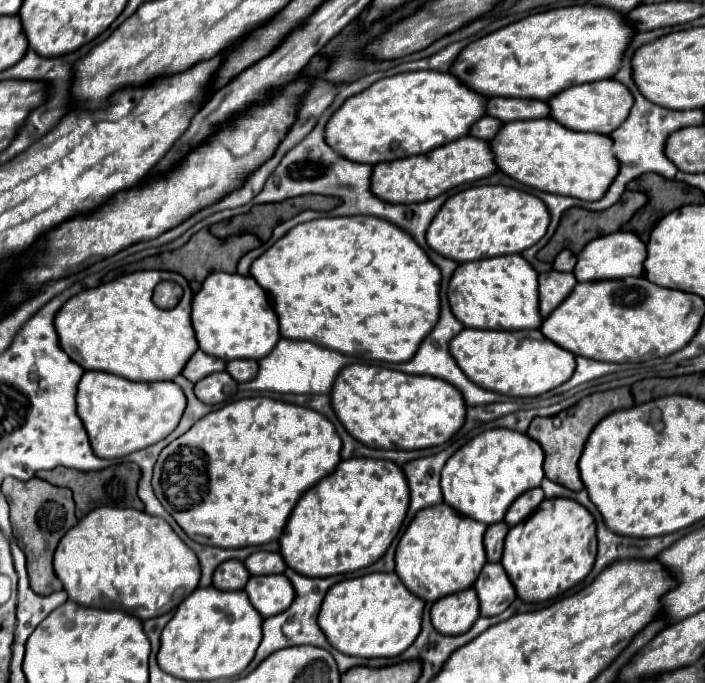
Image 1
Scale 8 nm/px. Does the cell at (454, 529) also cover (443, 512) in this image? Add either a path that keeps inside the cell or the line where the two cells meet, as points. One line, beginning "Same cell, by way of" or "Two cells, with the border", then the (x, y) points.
Same cell, by way of (448, 521)

